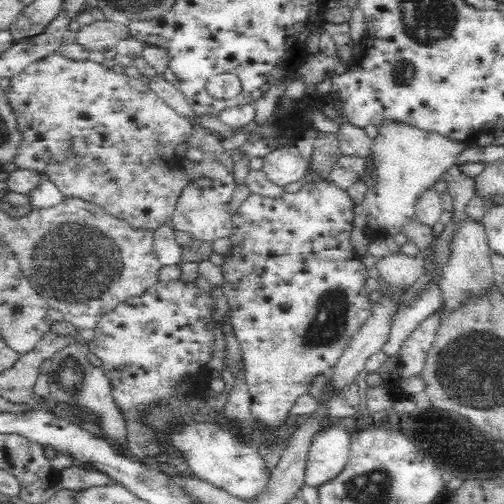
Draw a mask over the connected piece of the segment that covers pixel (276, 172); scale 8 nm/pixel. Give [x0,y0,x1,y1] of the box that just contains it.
[263,143,308,186]

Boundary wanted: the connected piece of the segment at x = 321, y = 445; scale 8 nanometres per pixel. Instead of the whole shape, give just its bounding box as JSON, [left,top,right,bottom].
[305,427,350,487]

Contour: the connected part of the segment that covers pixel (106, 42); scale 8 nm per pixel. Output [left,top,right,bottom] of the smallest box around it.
[76,20,129,52]

